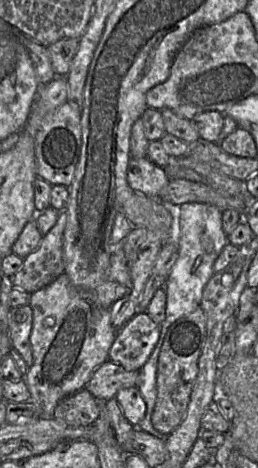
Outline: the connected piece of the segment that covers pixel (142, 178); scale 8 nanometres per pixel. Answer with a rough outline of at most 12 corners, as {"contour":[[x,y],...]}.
{"contour":[[131,157],[127,182],[159,198],[170,178],[164,167]]}

